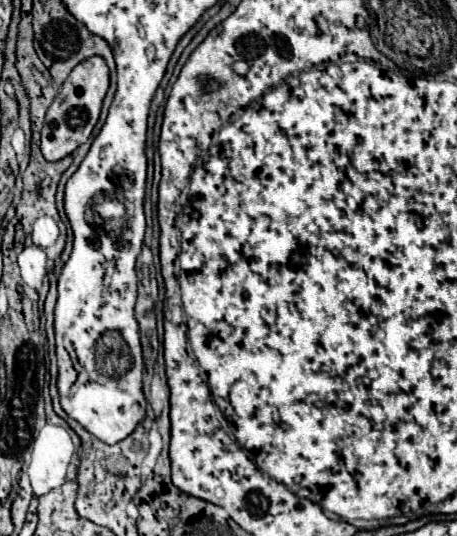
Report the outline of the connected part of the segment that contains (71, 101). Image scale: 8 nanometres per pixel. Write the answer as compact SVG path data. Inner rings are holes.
M97 56L87 58L85 62L79 62L71 70L71 74L63 82L59 94L55 96L53 104L49 106L45 124L41 130L41 152L49 162L69 156L75 148L79 148L81 144L87 142L87 138L91 136L91 130L99 118L101 102L103 102L107 88L109 88L109 68L105 66L103 58L97 58Z

